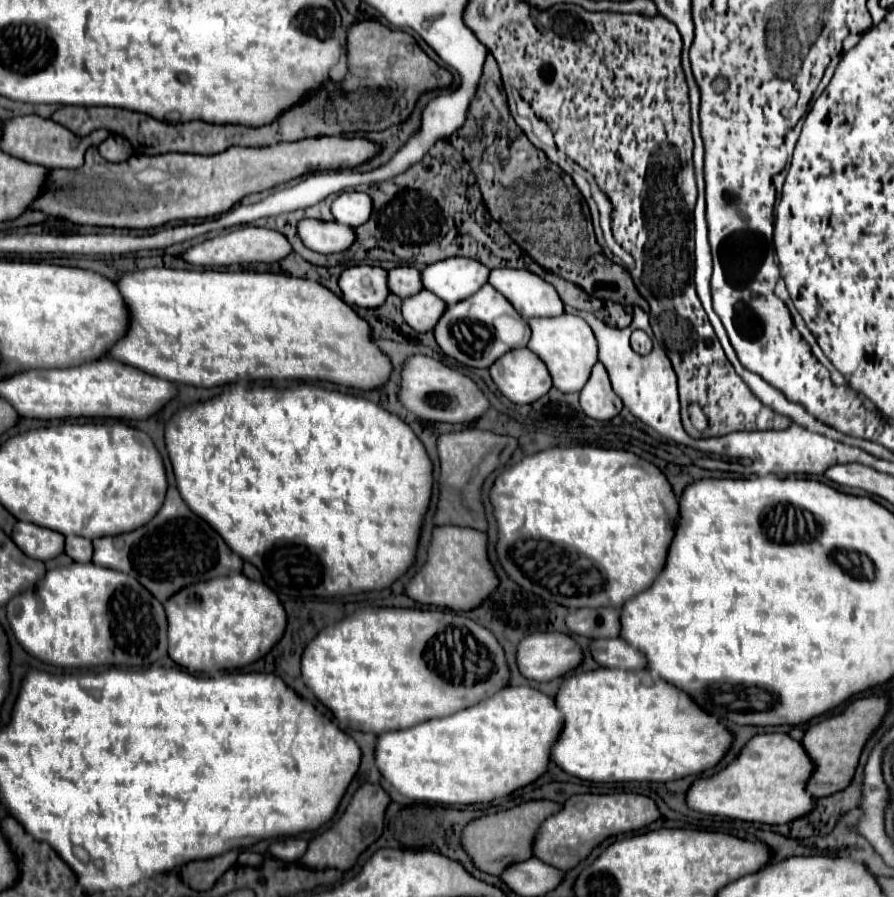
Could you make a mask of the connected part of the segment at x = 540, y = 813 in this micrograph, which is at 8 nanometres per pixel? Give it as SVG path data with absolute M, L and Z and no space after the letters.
M528 801L528 803L520 803L516 807L510 807L506 811L498 811L492 815L472 819L462 831L462 837L460 837L462 849L472 857L472 863L476 869L490 873L490 875L496 875L504 867L508 867L510 863L526 861L532 857L530 845L532 845L532 839L540 827L540 823L556 811L560 811L558 803Z

